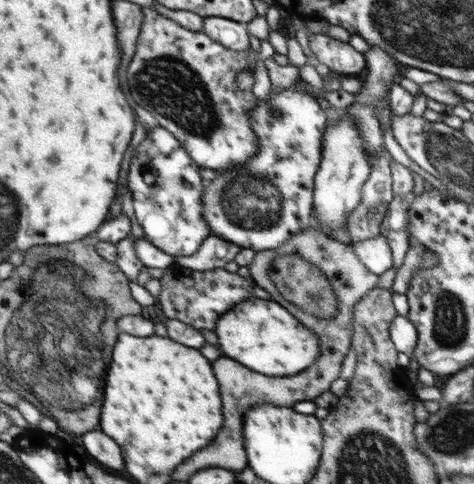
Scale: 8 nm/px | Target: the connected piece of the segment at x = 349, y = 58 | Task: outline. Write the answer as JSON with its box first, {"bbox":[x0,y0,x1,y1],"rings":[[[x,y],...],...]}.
{"bbox":[308,34,366,76],"rings":[[[308,34],[309,49],[313,59],[323,63],[327,69],[342,76],[353,76],[366,69],[363,54],[355,51],[347,42],[322,34]]]}

